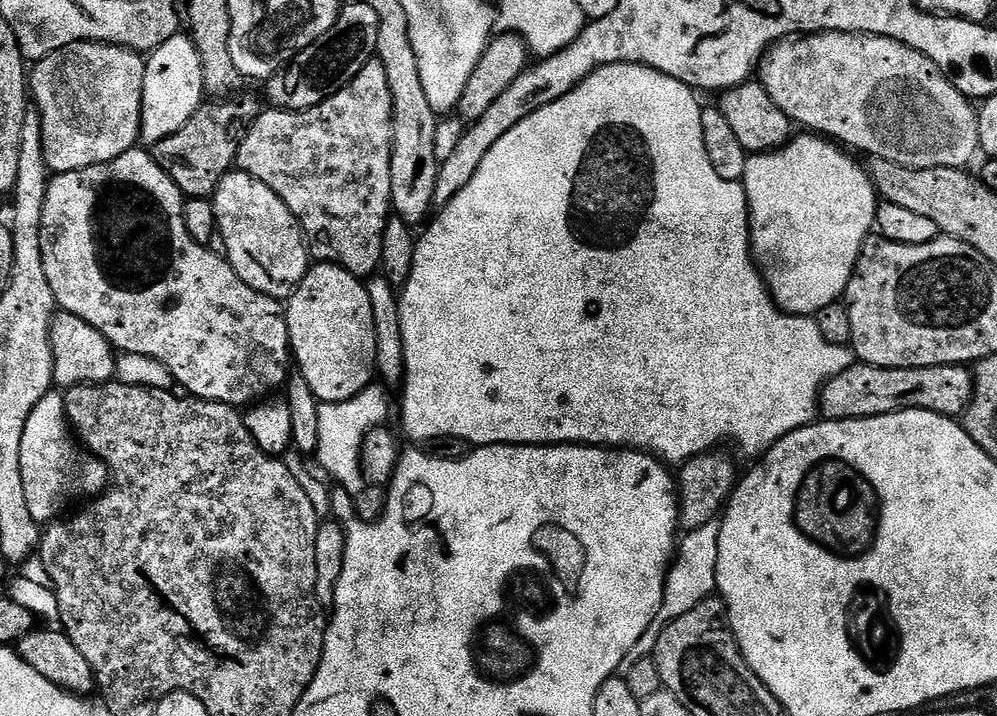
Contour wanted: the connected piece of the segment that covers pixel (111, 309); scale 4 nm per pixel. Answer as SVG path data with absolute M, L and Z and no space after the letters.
M140 146L110 162L53 175L48 181L46 206L42 206L42 266L46 266L46 279L50 281L50 290L54 290L54 298L63 311L82 318L82 322L90 322L94 330L101 332L111 342L117 353L145 355L148 359L157 360L170 372L175 383L180 388L185 388L183 391L189 397L197 400L219 400L222 404L233 406L248 406L253 402L263 401L268 396L267 392L272 392L275 388L283 389L290 375L290 345L285 305L246 286L242 278L234 274L227 259L219 251L211 252L211 247L194 242L194 238L190 238L190 230L186 230L184 217L185 203L186 197L178 190L178 186L174 186L174 178L170 178L170 174L166 174L166 170L162 170L162 166L154 162L151 151Z

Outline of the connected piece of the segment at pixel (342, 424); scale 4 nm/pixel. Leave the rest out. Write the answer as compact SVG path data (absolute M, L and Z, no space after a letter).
M367 391L360 392L341 404L321 406L318 410L318 446L315 459L320 459L320 464L337 480L339 487L349 496L359 497L360 491L366 488L364 475L360 469L360 447L364 435L377 426L383 425L388 416L388 408L384 404L368 404Z

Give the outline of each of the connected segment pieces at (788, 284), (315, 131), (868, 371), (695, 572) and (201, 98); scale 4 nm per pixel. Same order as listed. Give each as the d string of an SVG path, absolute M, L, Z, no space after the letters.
M796 134L784 147L777 148L775 152L749 155L746 162L746 174L742 183L748 195L748 225L752 231L752 258L756 261L756 267L760 270L760 277L763 278L768 293L772 295L772 301L776 303L777 308L795 316L815 317L817 312L821 312L826 306L837 303L843 297L852 277L852 271L856 269L860 251L864 248L876 222L876 206L878 203L876 187L872 185L872 178L868 175L867 167L863 163L859 164L855 160L855 158L857 159L855 155L852 155L852 157L847 156L847 154L852 155L845 151L843 147L833 143L831 139L819 134Z
M374 58L338 94L318 106L304 112L261 111L240 144L235 167L248 172L258 182L266 182L286 202L300 223L313 261L336 264L350 274L368 278L380 268L382 238L393 215L390 194L393 118L394 102L386 82L386 66Z
M852 363L820 389L818 412L825 420L865 420L906 410L926 410L934 414L963 417L972 404L974 376L963 364L925 368L879 368Z
M716 522L687 533L688 548L681 547L675 553L669 567L668 579L664 582L662 606L658 606L658 614L654 618L654 622L650 626L646 626L646 634L642 634L642 638L638 638L638 642L634 642L634 646L628 652L628 655L622 658L618 669L619 675L630 674L630 670L635 664L640 660L649 659L655 653L662 630L667 624L674 622L674 618L682 618L682 614L687 614L690 610L694 610L694 606L698 606L698 602L709 599L716 592L719 537L720 525Z
M191 35L172 36L155 52L147 57L144 65L144 89L142 90L142 118L140 119L140 140L151 146L162 138L170 138L205 103L202 58L194 46Z

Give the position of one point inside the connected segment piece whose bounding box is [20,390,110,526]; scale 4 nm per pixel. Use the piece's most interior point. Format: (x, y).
(52, 469)

